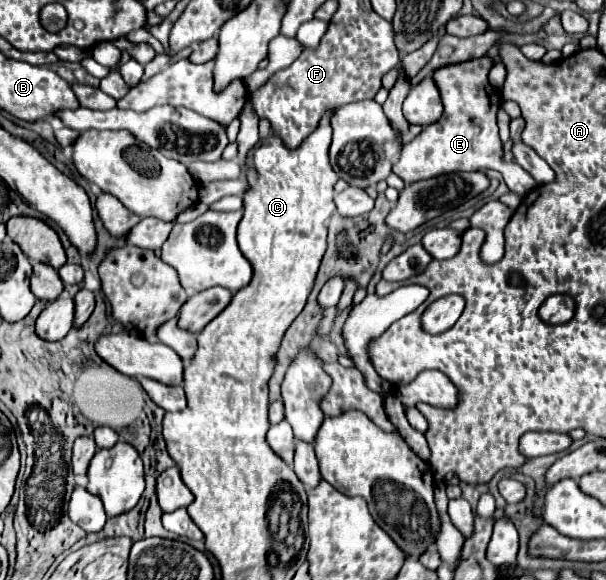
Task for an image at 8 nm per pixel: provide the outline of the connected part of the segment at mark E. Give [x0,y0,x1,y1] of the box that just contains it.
[393,55,535,195]

